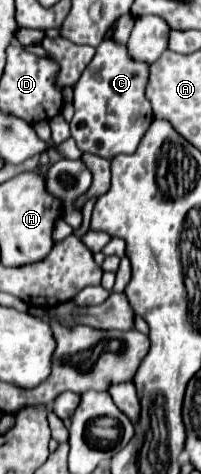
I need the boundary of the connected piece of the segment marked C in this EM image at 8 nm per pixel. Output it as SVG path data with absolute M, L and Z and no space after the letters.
M109 38L97 46L97 52L79 82L75 84L75 116L71 120L71 136L81 152L91 152L103 158L117 154L133 154L153 122L153 108L145 96L149 82L149 64L133 60L127 44Z

